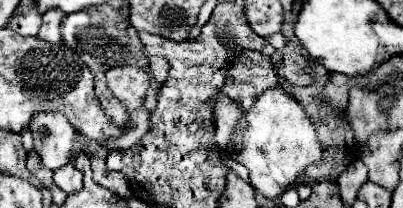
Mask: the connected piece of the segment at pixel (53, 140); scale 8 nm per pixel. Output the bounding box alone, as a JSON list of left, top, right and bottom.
[28,111,76,171]

